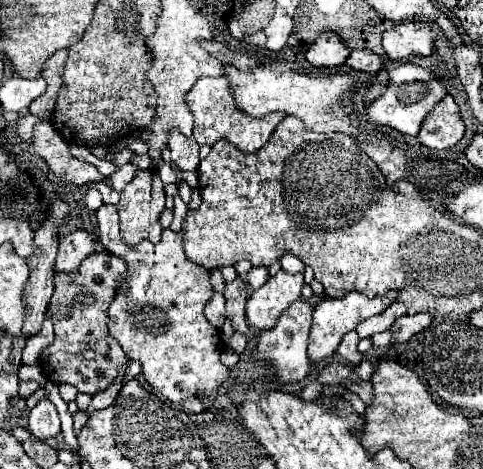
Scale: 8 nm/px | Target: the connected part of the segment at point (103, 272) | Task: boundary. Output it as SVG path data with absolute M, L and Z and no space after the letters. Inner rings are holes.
M106 251L86 257L86 261L82 261L74 273L56 273L54 297L50 301L56 333L52 345L40 353L40 367L50 381L70 383L80 393L88 395L106 389L114 381L118 369L126 361L126 355L118 341L114 341L114 337L108 333L108 307L114 301L118 287L126 281L126 275L128 265L122 263L120 257L114 257ZM80 291L86 293L80 295Z

